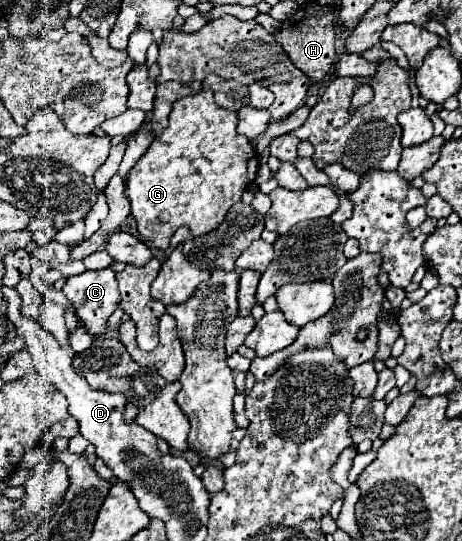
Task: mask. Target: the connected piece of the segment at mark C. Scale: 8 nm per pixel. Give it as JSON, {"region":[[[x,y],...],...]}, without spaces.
{"region":[[[113,269],[85,271],[67,279],[63,293],[69,301],[75,301],[77,317],[83,327],[101,337],[107,331],[107,319],[119,307],[119,289]]]}

